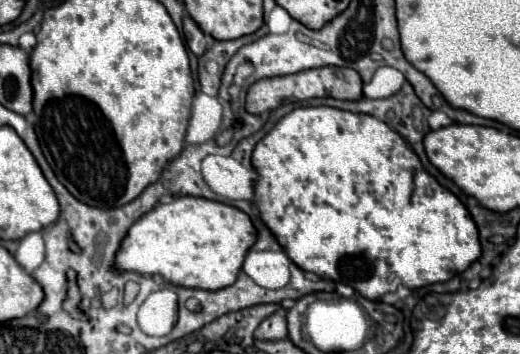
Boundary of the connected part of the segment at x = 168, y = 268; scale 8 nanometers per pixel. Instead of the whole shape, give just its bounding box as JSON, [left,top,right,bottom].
[115,196,255,290]

